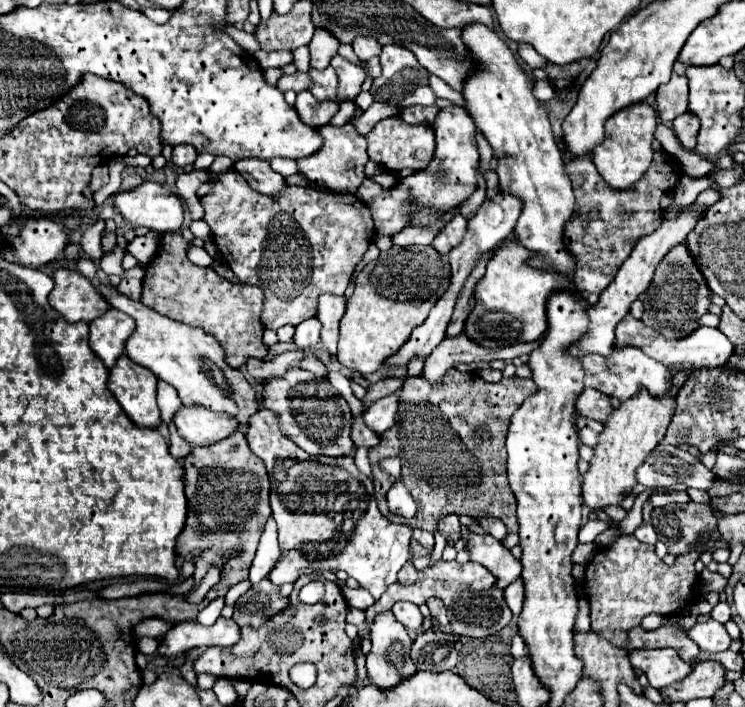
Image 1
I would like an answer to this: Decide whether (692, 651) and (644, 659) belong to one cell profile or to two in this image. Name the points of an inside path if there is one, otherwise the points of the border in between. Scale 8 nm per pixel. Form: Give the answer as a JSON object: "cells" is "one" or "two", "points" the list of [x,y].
{"cells":"two","points":[[628,651],[642,648],[673,648],[680,655],[680,658],[682,658],[684,662],[687,662],[688,664],[692,665]]}

